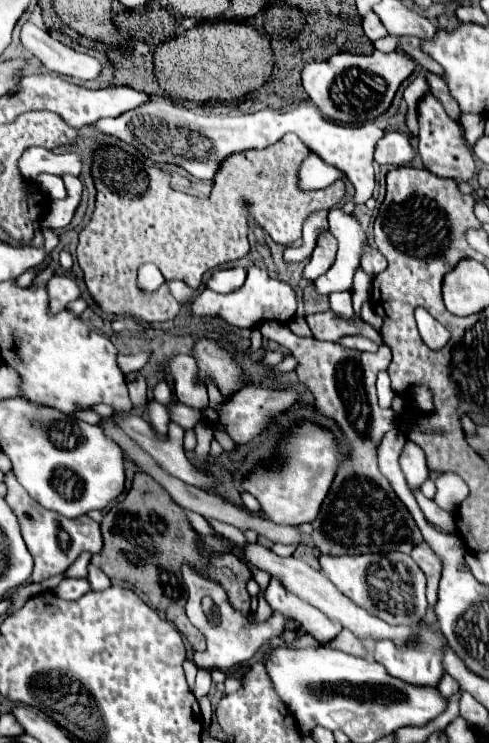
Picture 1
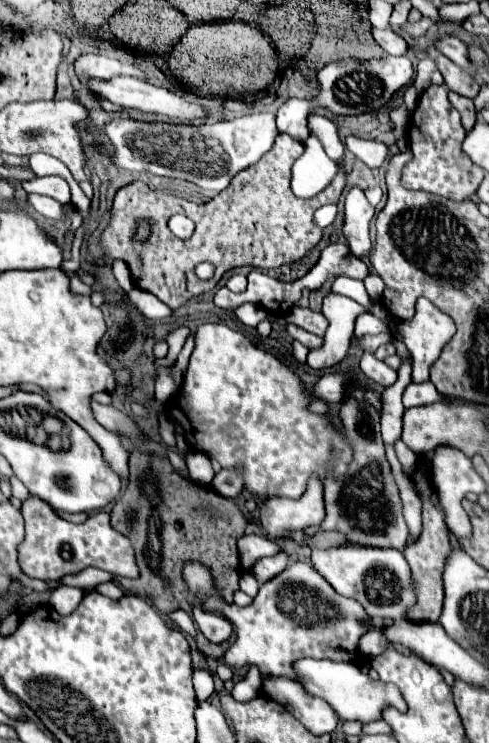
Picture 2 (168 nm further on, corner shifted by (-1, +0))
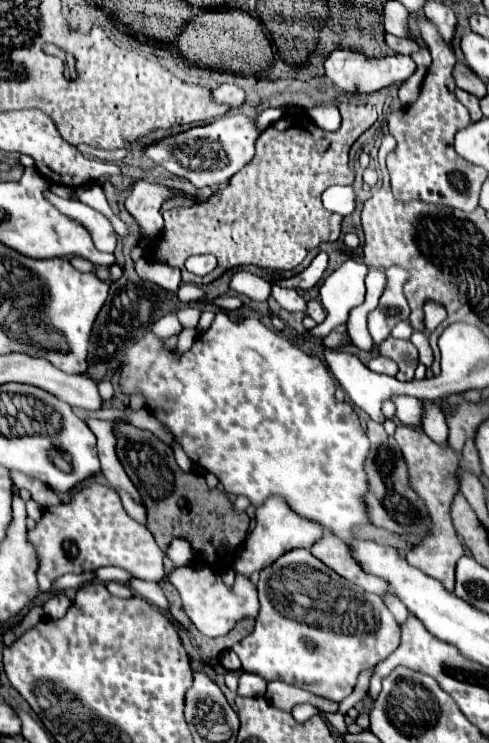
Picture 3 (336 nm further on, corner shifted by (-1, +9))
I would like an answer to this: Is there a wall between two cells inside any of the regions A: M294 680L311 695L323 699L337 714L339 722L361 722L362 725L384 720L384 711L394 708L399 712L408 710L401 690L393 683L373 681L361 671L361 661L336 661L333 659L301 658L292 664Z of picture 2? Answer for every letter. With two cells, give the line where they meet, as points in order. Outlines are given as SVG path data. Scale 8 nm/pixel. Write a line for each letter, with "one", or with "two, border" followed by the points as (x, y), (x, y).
A: one

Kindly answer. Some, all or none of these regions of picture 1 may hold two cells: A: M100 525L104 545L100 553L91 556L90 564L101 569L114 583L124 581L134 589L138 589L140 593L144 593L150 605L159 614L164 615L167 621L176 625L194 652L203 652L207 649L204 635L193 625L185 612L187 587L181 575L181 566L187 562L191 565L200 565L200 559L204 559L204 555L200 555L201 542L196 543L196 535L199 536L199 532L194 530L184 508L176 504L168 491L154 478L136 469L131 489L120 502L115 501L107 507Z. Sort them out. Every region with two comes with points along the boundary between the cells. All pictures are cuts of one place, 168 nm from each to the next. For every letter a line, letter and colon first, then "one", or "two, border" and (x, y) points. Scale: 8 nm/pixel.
A: one

